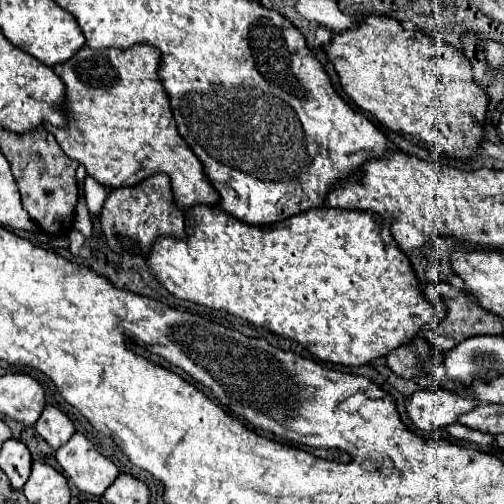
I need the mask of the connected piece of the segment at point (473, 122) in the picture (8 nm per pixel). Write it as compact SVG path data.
M366 16L358 26L332 34L332 40L324 44L324 52L336 68L344 92L358 104L358 108L376 116L378 122L404 134L410 142L430 150L432 154L446 154L452 158L474 156L476 146L482 140L488 96L472 80L472 66L460 50L446 42L438 42L420 30L406 30L394 18Z

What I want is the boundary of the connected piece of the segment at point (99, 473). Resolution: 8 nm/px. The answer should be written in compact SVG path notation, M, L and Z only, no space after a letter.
M80 432L56 450L56 460L74 486L92 496L102 496L118 476L116 464L104 458Z

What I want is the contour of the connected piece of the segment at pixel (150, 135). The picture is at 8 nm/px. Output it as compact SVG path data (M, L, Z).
M148 44L132 46L128 50L116 50L116 48L92 50L84 46L68 62L54 66L54 72L66 84L66 110L70 112L72 118L70 126L56 128L46 124L46 130L56 136L58 144L72 160L80 162L86 168L86 172L106 188L130 188L154 174L164 172L170 176L174 202L180 210L196 204L216 206L220 204L218 192L214 190L212 182L206 180L204 168L196 158L196 154L186 146L184 138L178 134L174 114L170 110L170 98L166 94L166 88L162 86L158 68L160 68L160 52Z

